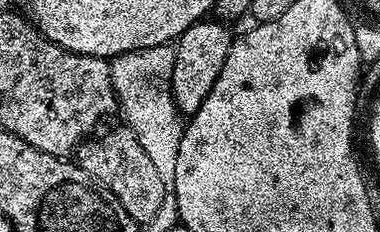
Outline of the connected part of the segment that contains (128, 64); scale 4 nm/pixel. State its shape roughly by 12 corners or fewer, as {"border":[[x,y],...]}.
{"border":[[173,44],[110,61],[117,112],[170,187],[184,118]]}

